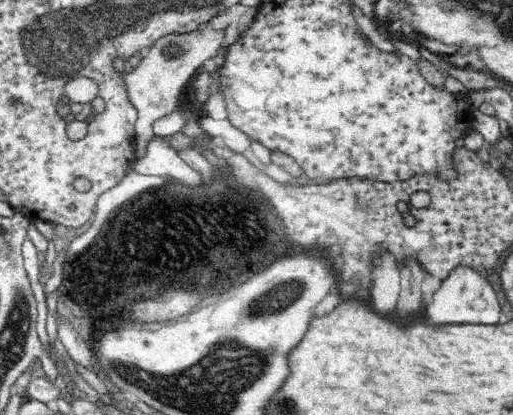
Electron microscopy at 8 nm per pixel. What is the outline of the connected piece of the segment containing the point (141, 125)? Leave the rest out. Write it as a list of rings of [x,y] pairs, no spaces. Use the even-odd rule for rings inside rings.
[[[193,31],[187,35],[169,35],[159,39],[146,52],[139,65],[131,73],[123,77],[125,95],[131,107],[137,112],[138,118],[135,125],[136,148],[146,147],[154,136],[153,125],[179,111],[179,99],[183,89],[187,87],[189,79],[201,69],[206,59],[217,55],[223,44],[226,43],[222,33],[216,31]]]

